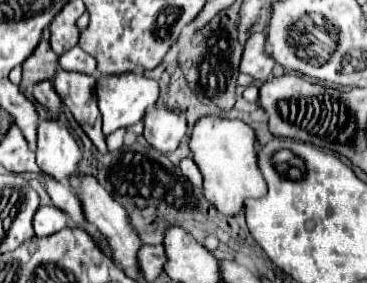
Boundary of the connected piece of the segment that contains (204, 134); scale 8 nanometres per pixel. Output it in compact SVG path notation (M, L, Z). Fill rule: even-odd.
M212 115L200 117L190 135L190 151L204 175L204 197L224 215L240 213L246 197L266 195L266 183L256 163L256 137L244 121Z

